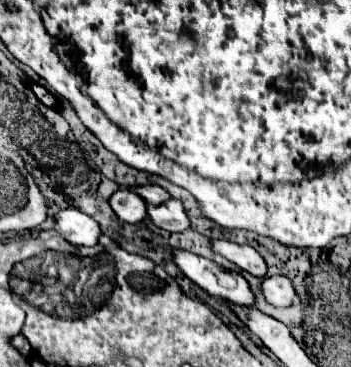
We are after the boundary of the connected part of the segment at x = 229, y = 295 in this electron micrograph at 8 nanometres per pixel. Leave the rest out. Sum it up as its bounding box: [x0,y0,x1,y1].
[173,249,255,307]

